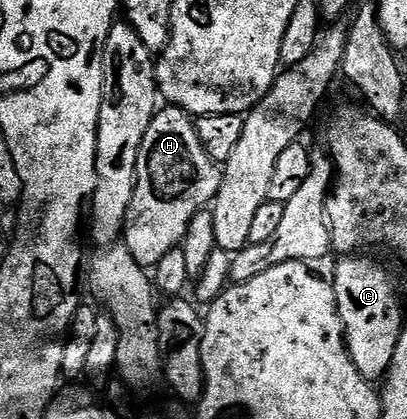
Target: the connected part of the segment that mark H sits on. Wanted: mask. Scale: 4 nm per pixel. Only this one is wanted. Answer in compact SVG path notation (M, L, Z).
M169 105L159 109L154 115L152 125L148 125L148 133L144 133L144 141L140 145L136 189L128 205L124 228L126 248L132 253L132 257L136 257L141 267L154 268L166 253L181 244L188 233L189 222L213 204L222 184L222 173L223 168L209 156L208 149L201 143L191 115L181 111L179 107Z

